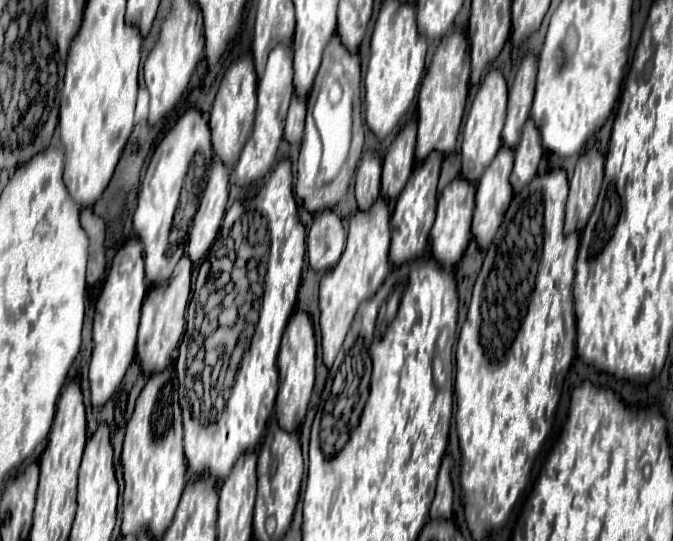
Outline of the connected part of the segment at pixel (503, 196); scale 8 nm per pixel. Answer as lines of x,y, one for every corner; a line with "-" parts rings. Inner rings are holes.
506,145
498,149
498,155
482,173
476,185
476,209
472,219
472,235
480,247
488,247
498,231
504,211
512,199
512,185
508,181
512,171
514,151

